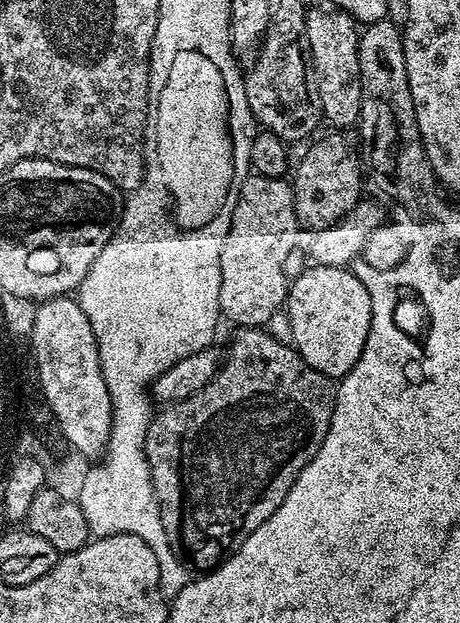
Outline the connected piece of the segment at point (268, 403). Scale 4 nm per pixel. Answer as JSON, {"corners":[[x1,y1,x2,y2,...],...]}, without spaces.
{"corners":[[263,327,240,328,236,332,239,334,231,341,231,350,228,351,227,357,225,353,213,379,209,383,205,383,205,387,201,387,201,391,197,391,189,399,168,404,164,408,167,410,164,411,163,417,156,416,147,433,148,446,153,447,158,441,163,441,165,452,171,453,174,449,179,449,180,455,183,456,183,462,179,465,179,477,183,480,183,521,165,520,165,535,180,561,191,571,210,571,216,565,223,564,232,553,242,547,245,539,249,539,249,535,253,535,253,531,257,531,257,527,261,527,261,523,265,523,265,519,269,519,269,515,273,515,273,511,277,511,277,507,281,507,281,503,285,499,285,495,289,495,297,475,317,455,331,426,337,392,332,378,321,375,321,371,309,367,309,363,305,363,302,355,286,340,278,341,273,334,266,333,267,331]]}

